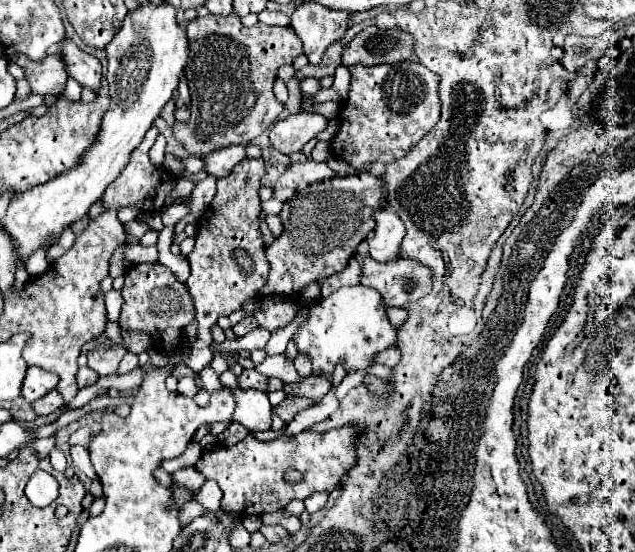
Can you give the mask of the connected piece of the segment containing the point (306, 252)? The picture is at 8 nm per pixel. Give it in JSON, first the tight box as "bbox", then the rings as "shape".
{"bbox":[259,173,385,297],"shape":[[[355,173],[347,177],[333,177],[321,183],[313,183],[307,189],[301,189],[291,201],[285,203],[281,211],[283,221],[283,233],[279,239],[275,239],[265,251],[271,265],[269,271],[269,283],[259,291],[259,295],[291,295],[297,297],[305,285],[311,281],[323,281],[325,277],[339,273],[345,269],[347,261],[355,255],[357,245],[367,239],[367,235],[375,229],[373,213],[377,209],[385,207],[385,181],[371,173]]]}

